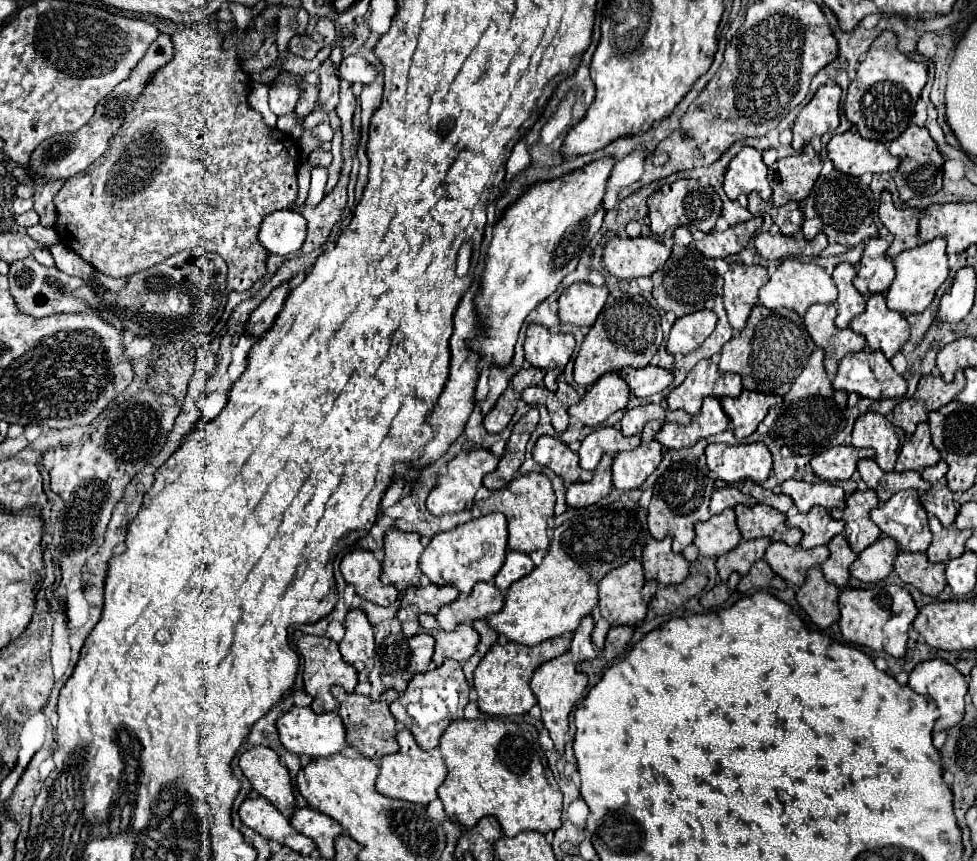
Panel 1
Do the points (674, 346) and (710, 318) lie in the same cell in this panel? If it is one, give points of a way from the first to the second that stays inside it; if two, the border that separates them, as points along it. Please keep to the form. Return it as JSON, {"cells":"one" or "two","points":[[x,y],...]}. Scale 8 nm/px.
{"cells":"one","points":[[676,332]]}

